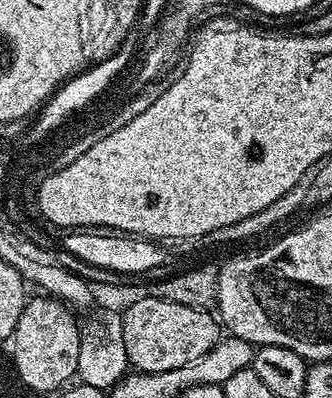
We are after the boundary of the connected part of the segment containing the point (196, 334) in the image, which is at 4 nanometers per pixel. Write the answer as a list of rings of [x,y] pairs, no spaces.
[[[146,297],[136,302],[123,311],[123,320],[122,338],[129,365],[141,372],[169,372],[195,365],[222,336],[221,325],[211,311],[158,298]]]

